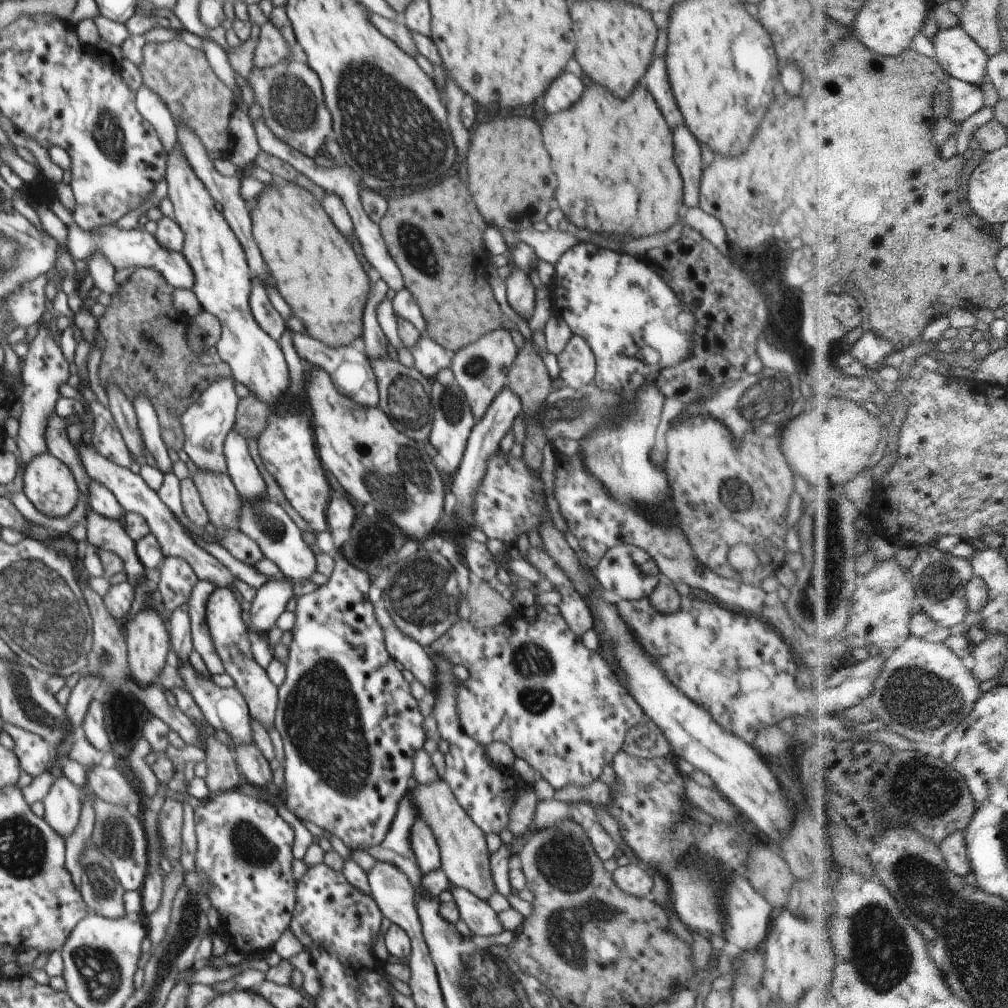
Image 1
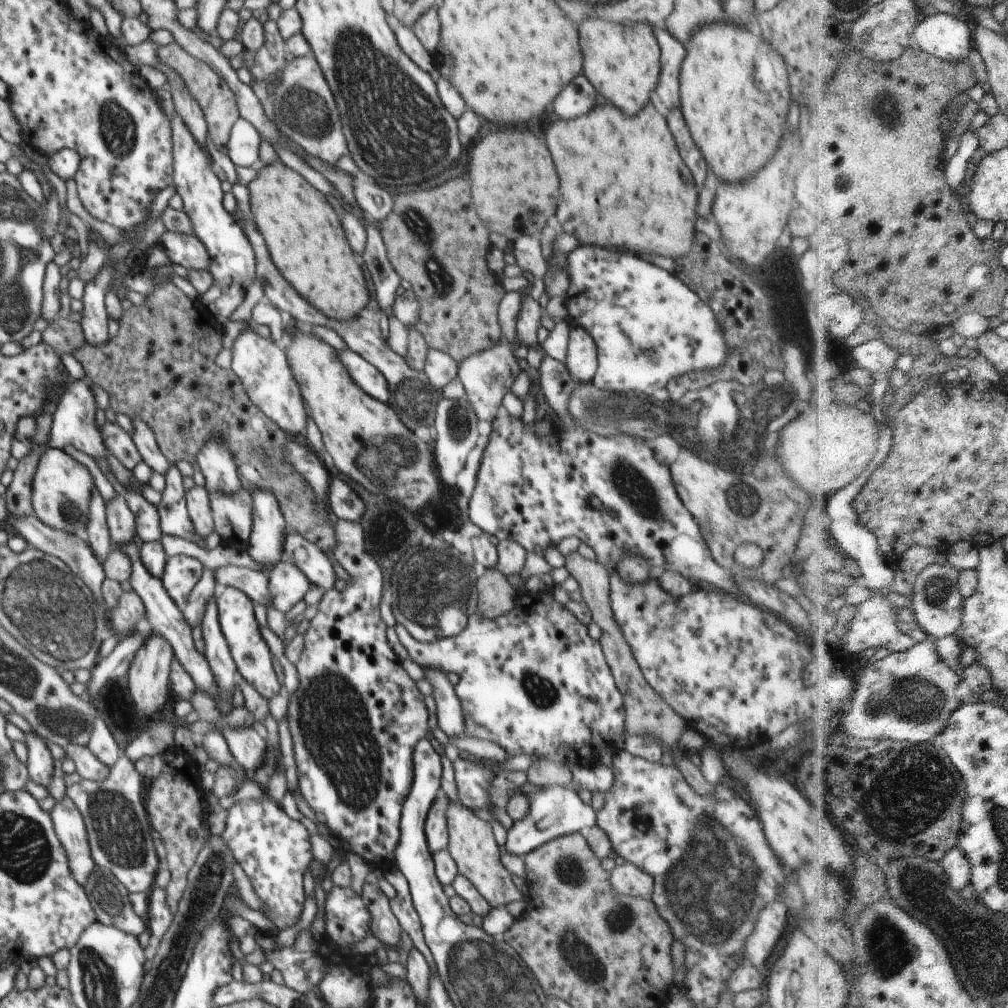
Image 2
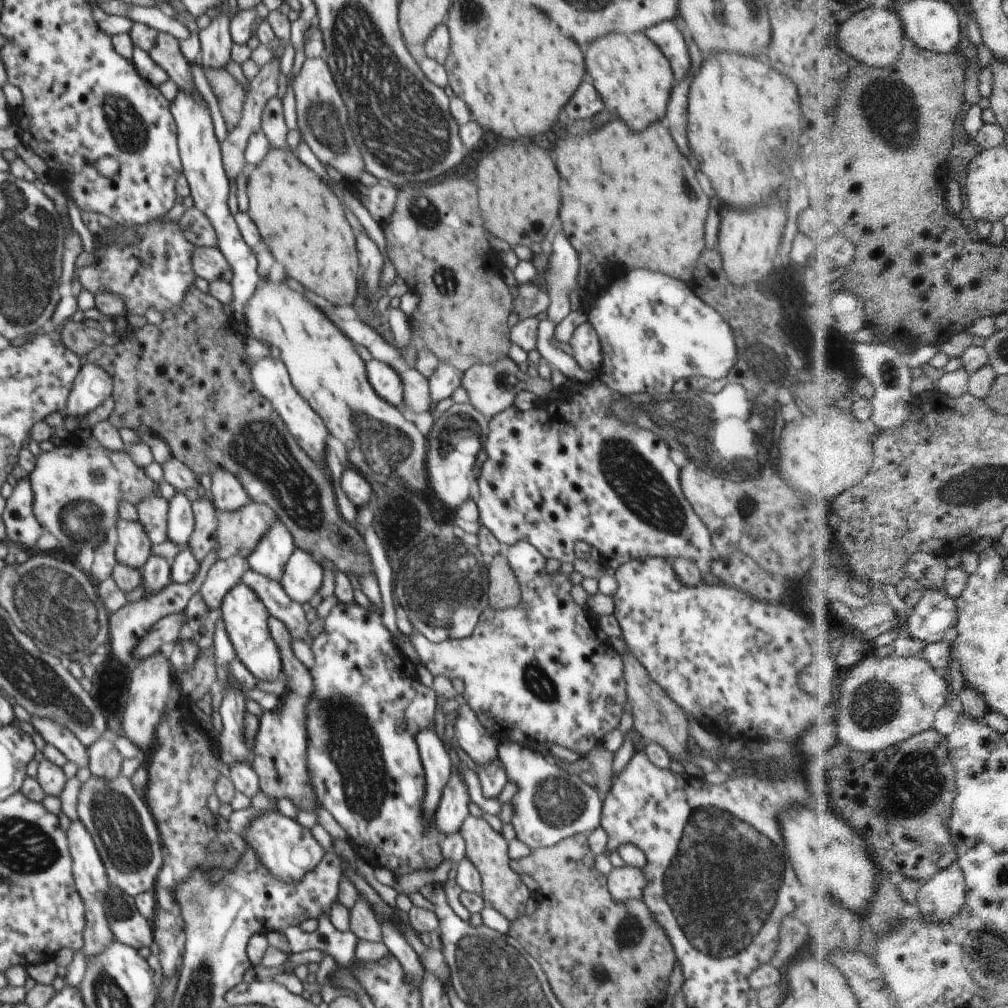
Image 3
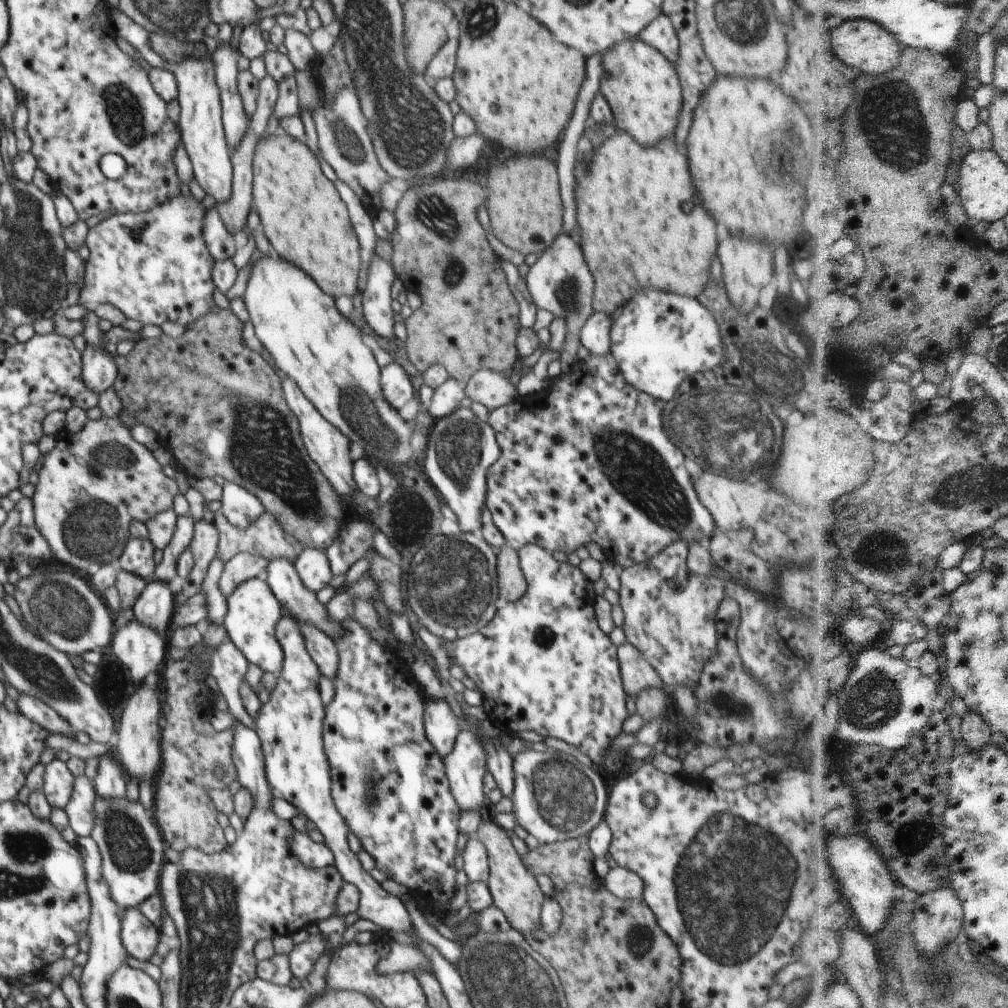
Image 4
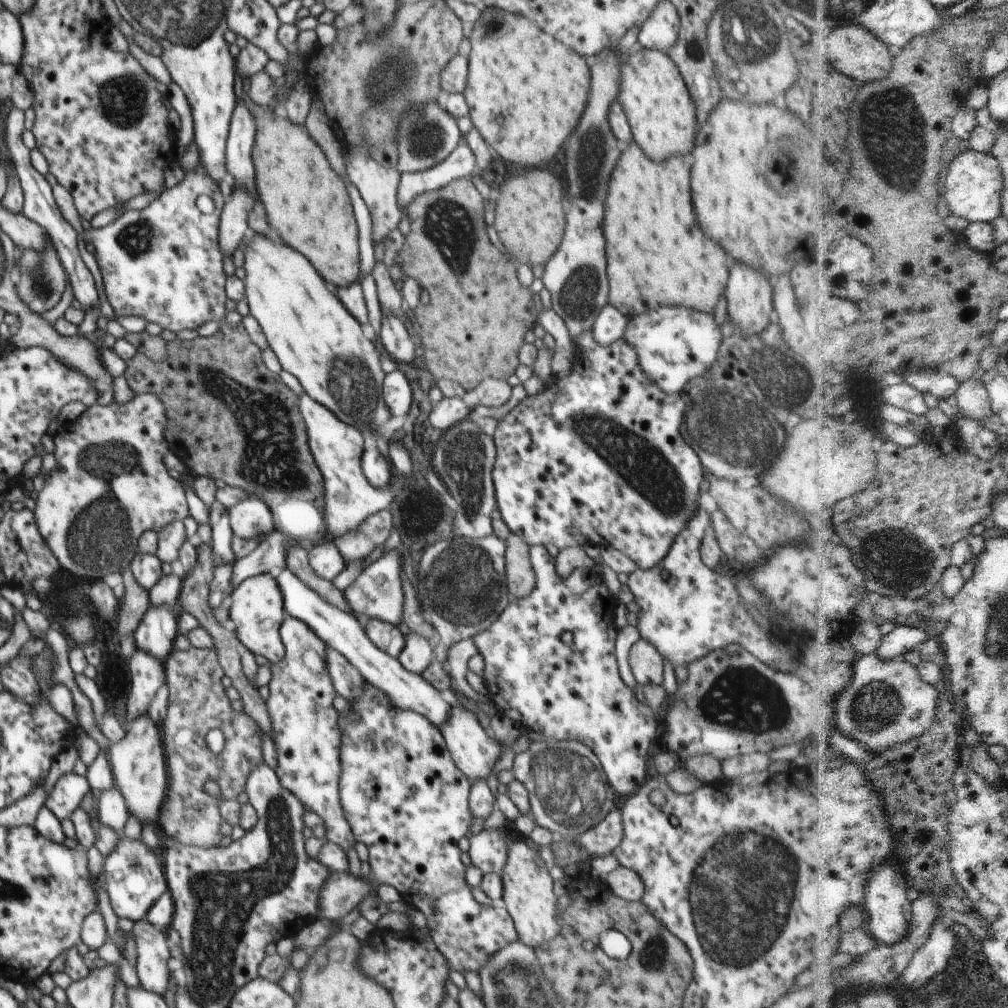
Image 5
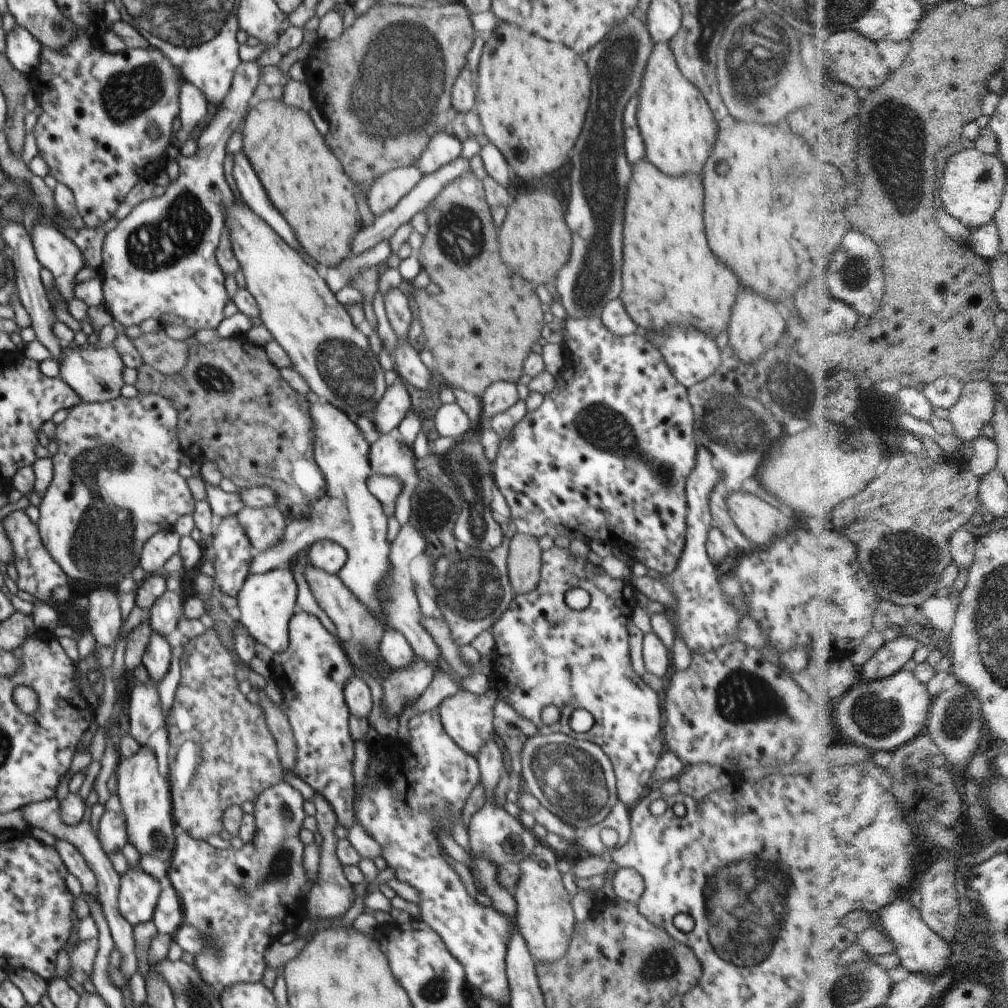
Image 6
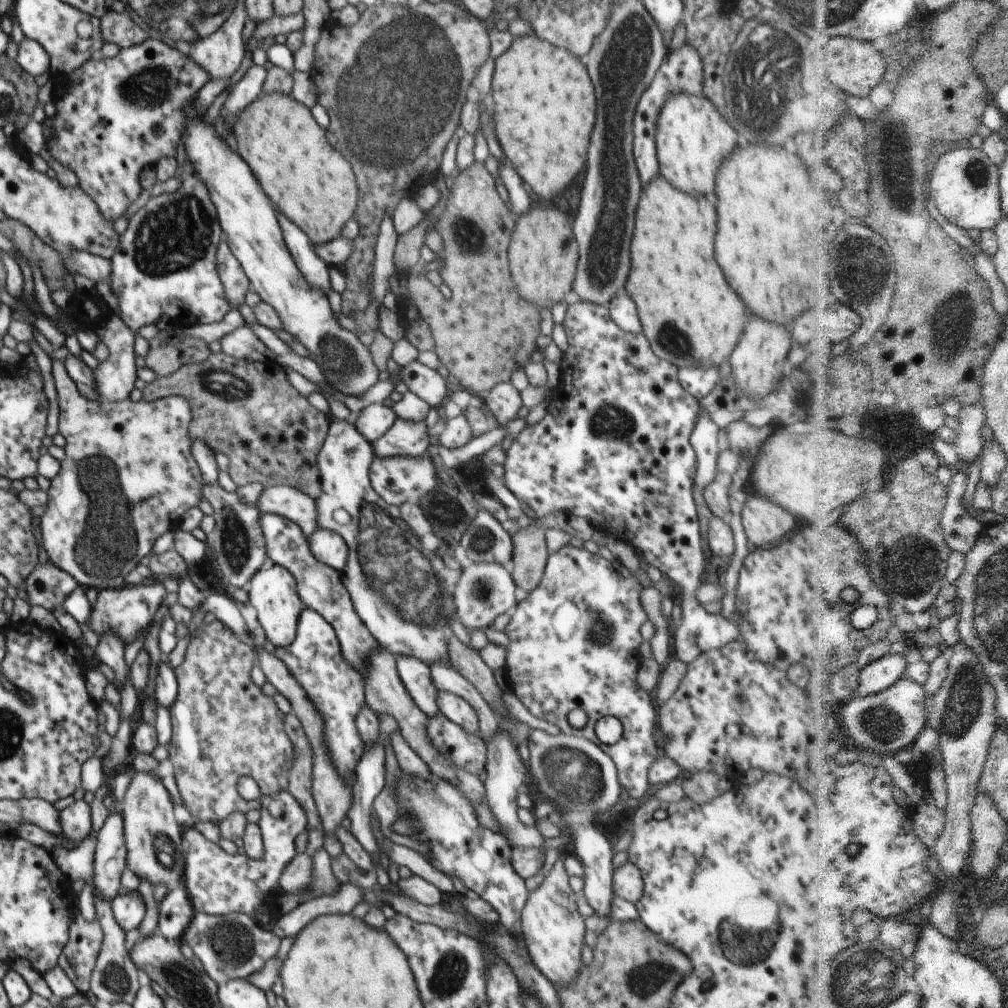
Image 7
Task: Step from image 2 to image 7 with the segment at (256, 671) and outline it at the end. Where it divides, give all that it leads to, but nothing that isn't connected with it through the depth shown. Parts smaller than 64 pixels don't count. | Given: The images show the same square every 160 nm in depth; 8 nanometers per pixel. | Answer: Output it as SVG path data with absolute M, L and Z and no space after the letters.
M273 565L268 570L260 569L249 580L246 591L249 594L248 603L256 608L258 622L264 628L265 636L270 642L276 647L288 646L294 642L298 619L303 611L294 575L280 565Z

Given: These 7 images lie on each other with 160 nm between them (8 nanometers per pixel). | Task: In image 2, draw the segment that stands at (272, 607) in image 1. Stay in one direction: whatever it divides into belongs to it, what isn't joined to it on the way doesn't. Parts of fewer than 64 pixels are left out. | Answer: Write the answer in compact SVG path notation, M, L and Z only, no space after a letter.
M280 561L268 572L268 578L274 608L284 614L310 589L310 579L292 561Z

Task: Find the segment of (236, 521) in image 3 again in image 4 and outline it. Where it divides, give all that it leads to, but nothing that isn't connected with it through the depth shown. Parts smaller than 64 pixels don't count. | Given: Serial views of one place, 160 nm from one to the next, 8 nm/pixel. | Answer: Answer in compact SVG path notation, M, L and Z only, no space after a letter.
M222 512L215 514L213 524L217 528L219 534L219 545L216 557L221 558L224 562L228 562L228 560L237 554L250 553L263 556L269 561L284 558L294 565L296 559L304 550L303 544L298 542L291 534L288 534L280 526L274 516L270 515L268 512L265 512L256 522L253 522L252 525L245 529L232 526Z

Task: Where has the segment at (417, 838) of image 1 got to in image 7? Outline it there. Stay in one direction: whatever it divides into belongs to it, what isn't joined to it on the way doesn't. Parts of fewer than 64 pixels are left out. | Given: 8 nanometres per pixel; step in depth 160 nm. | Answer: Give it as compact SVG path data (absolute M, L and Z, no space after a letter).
M448 691L437 692L441 714L469 733L479 733L479 716L474 707L461 696Z

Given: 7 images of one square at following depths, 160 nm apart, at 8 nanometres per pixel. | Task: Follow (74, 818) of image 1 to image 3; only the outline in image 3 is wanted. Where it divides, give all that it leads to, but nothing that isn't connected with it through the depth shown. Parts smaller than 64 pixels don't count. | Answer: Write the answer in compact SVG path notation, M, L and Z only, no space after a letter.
M80 820L72 821L70 829L66 833L69 851L73 860L72 872L75 887L78 889L85 904L86 924L83 930L84 944L82 950L86 957L96 957L115 941L114 933L110 923L107 921L107 910L104 906L107 893L109 892L109 880L94 839L82 822Z

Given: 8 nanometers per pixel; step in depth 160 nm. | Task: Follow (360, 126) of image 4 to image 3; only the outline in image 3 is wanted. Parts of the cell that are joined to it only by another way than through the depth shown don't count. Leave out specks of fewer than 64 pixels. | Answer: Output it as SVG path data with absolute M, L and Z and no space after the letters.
M307 58L301 72L291 83L296 98L301 138L304 138L325 167L340 171L346 180L360 182L362 172L366 171L365 162L357 142L352 138L353 132L347 122L346 104L338 92L329 64L321 58Z

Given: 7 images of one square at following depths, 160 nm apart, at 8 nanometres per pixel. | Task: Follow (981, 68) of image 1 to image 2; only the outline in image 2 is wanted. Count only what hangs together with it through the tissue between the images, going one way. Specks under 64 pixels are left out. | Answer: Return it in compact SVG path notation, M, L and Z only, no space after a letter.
M944 12L923 16L914 39L926 52L951 61L970 59L970 51L976 46L968 21Z

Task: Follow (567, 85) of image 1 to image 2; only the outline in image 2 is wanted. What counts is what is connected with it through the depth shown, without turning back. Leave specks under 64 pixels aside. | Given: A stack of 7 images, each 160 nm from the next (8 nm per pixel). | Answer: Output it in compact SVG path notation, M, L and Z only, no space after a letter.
M578 76L574 78L574 82L570 82L570 86L566 86L562 94L558 94L558 98L554 100L554 112L560 118L570 120L588 114L594 108L594 102L596 102L594 86L584 76Z

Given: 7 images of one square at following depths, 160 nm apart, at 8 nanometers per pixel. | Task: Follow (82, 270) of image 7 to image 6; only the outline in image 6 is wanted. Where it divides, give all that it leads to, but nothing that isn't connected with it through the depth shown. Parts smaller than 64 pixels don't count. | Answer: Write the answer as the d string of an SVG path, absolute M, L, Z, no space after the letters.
M37 221L34 223L30 240L41 267L52 273L58 292L62 294L64 300L70 301L74 297L74 290L77 285L74 284L74 278L76 278L78 270L84 266L84 256L82 256L80 248L70 238L66 238L56 227L50 224L40 224Z

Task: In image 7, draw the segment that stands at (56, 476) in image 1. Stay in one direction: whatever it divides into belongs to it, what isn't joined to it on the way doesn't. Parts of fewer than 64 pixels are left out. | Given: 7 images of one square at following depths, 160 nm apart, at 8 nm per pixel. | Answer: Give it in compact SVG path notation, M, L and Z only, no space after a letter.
M52 360L53 377L55 389L59 398L59 433L66 439L65 458L61 460L61 469L55 479L51 480L51 486L47 493L49 496L47 510L45 514L37 520L37 524L42 529L43 546L49 556L50 561L60 570L70 574L74 580L78 581L80 587L85 588L118 588L118 578L108 578L108 576L125 576L132 569L136 568L136 563L142 560L142 557L149 556L152 552L153 544L164 533L173 532L180 528L183 514L200 504L200 498L203 497L203 476L200 472L198 463L191 453L193 440L189 435L189 424L193 420L191 411L191 402L184 397L172 395L156 399L155 401L140 400L132 401L130 398L123 401L93 401L87 399L78 389L76 383L70 378L65 367L64 361Z

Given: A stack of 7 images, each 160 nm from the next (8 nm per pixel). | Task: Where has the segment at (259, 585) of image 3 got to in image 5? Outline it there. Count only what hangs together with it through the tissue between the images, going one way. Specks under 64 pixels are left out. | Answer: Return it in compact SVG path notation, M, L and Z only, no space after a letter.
M332 647L326 649L327 669L335 691L348 701L357 699L365 688L365 678L360 671L343 655Z

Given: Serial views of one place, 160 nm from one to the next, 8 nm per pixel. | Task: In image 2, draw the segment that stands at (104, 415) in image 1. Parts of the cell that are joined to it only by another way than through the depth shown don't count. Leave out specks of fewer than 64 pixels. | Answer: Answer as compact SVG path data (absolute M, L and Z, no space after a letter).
M110 416L103 427L102 438L106 450L110 451L120 462L131 471L143 461L140 451L132 437Z

